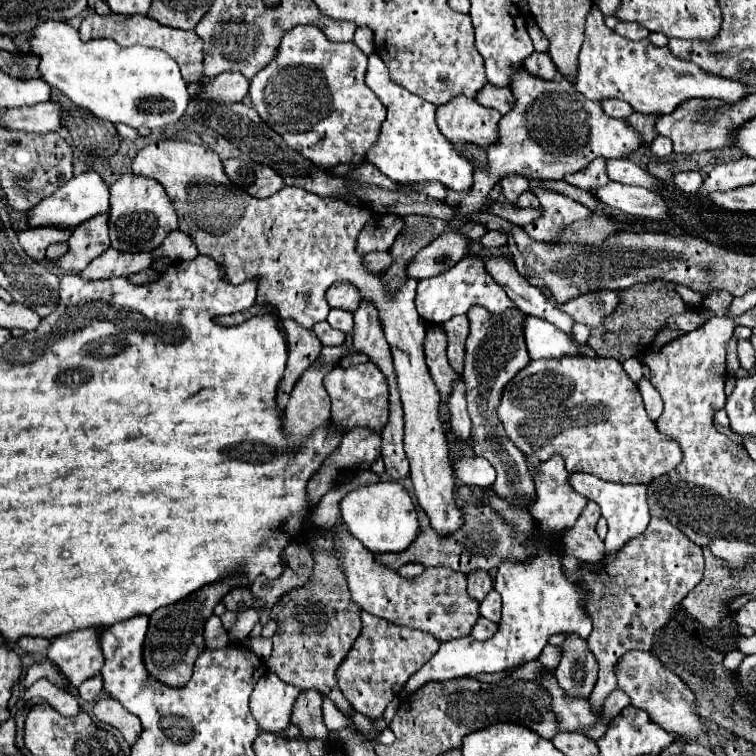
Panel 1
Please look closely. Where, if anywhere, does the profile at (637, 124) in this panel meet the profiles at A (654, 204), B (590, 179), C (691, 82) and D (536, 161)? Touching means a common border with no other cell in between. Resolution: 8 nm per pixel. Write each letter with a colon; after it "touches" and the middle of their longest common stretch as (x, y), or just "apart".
A: apart
B: apart
C: touches (648, 113)
D: touches (635, 131)

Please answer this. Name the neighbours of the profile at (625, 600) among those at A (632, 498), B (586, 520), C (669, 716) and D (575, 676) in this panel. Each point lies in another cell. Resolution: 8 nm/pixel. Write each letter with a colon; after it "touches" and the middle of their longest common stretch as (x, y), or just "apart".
A: touches (631, 538)
B: touches (585, 561)
C: touches (620, 657)
D: touches (597, 663)

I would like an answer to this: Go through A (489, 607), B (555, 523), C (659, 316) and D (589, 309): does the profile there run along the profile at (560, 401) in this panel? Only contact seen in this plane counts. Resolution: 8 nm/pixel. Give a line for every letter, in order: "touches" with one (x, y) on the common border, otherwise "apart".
A: apart
B: touches (561, 457)
C: touches (611, 357)
D: apart

